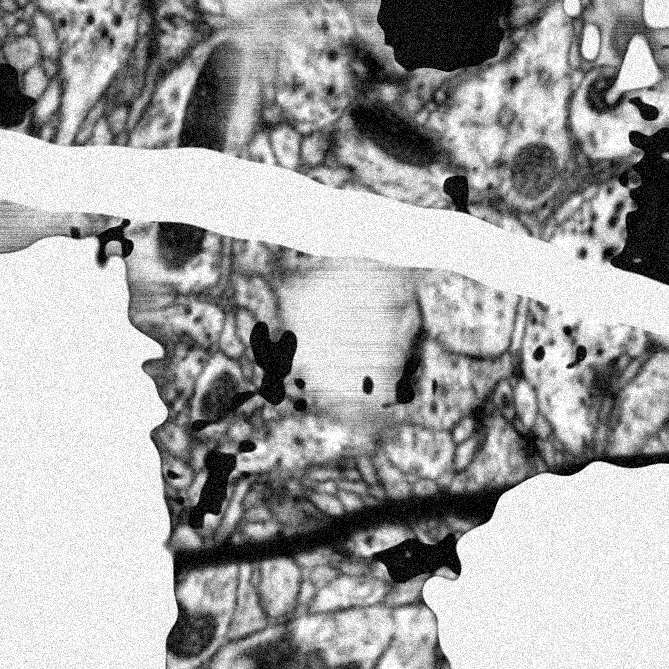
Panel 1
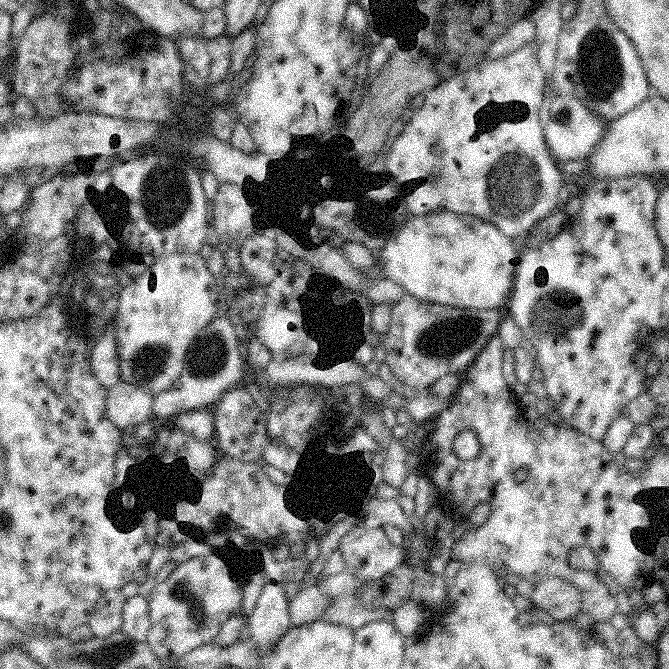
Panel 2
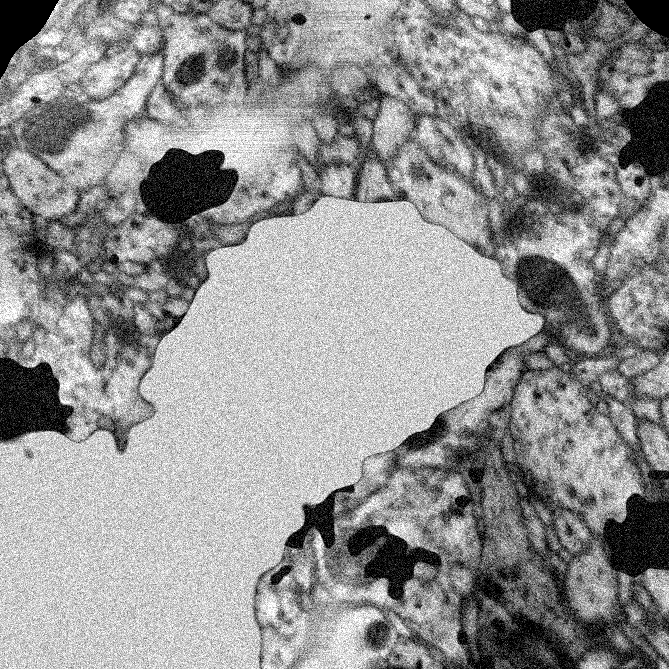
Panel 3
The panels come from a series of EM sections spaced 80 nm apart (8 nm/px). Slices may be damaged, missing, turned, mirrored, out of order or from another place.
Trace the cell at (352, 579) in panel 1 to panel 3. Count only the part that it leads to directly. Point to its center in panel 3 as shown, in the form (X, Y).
(123, 179)

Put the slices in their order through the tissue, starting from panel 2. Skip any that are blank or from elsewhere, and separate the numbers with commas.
2, 3, 1

